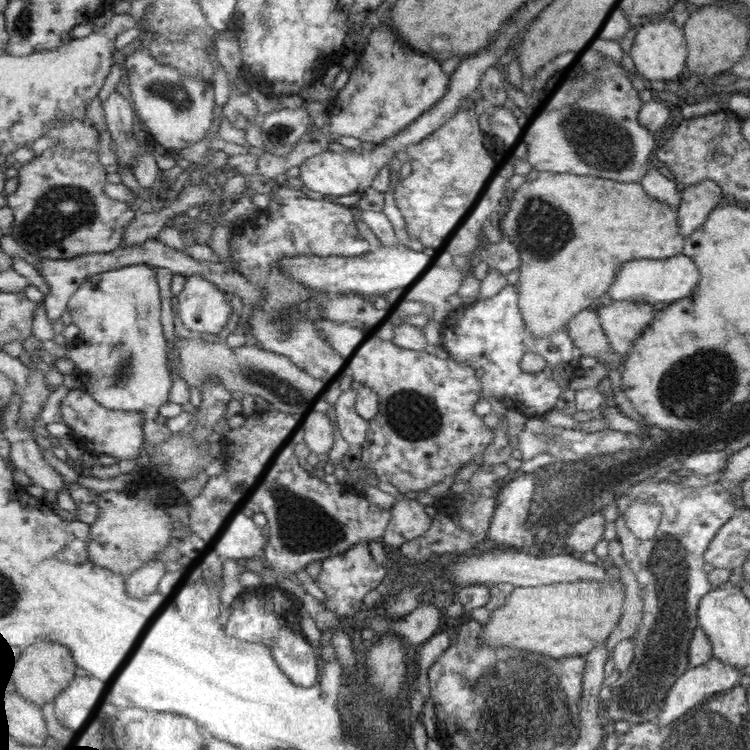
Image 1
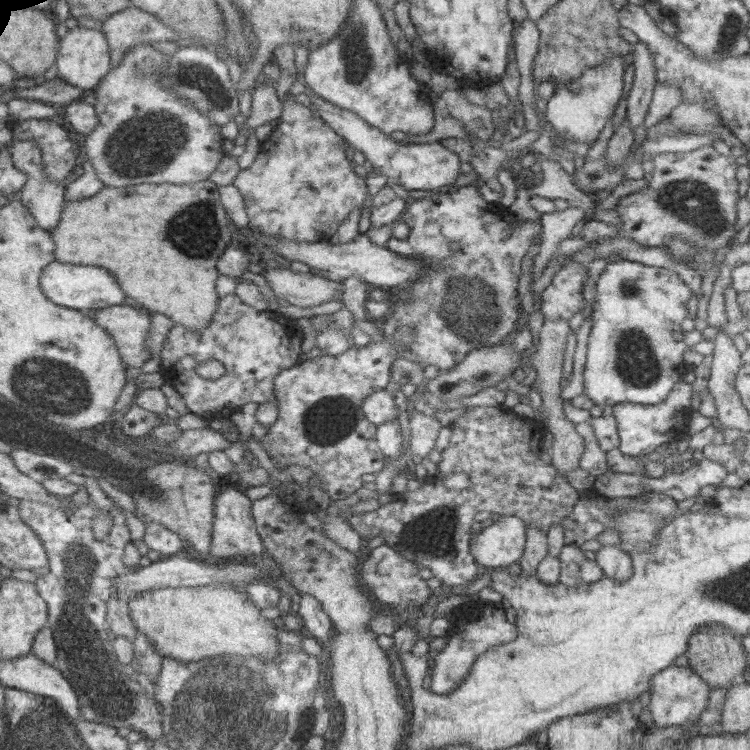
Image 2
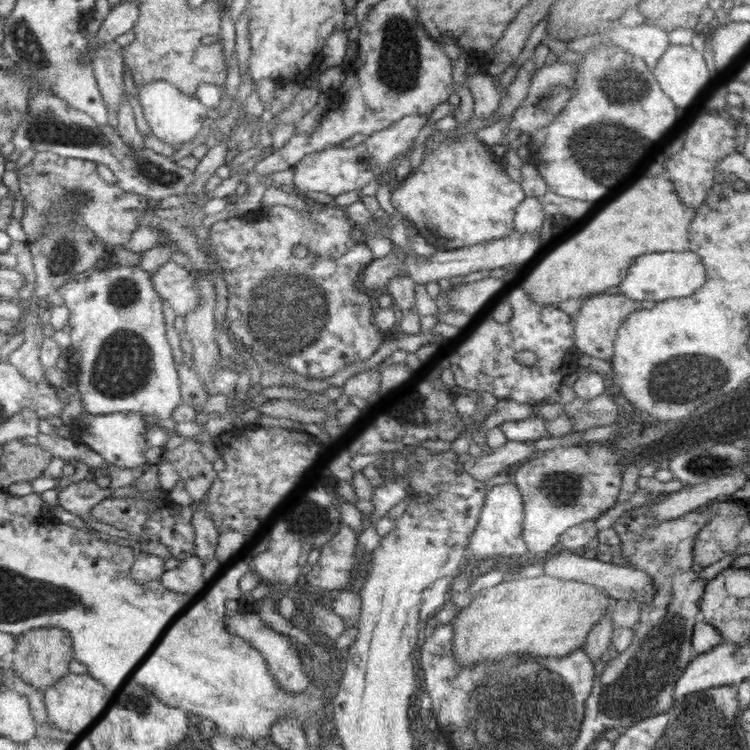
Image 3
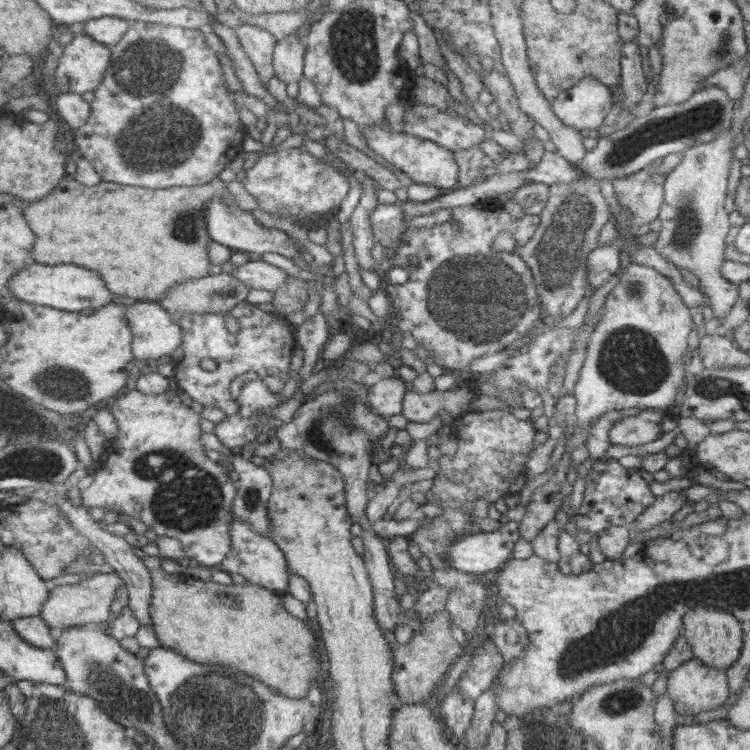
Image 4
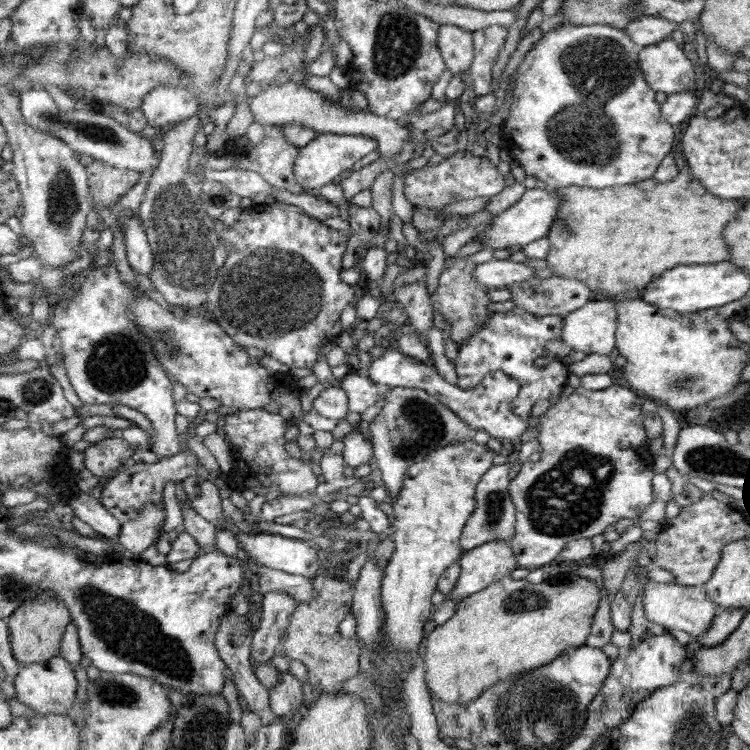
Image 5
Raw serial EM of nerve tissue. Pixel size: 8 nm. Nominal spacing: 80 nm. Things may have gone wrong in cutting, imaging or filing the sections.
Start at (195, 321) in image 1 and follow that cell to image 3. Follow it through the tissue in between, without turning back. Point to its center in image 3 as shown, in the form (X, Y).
(174, 283)

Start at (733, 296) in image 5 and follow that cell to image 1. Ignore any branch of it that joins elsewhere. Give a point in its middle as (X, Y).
(666, 281)

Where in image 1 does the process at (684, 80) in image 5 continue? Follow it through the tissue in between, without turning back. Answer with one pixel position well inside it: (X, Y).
(659, 51)

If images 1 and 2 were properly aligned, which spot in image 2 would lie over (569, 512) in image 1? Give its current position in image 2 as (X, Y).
(175, 515)

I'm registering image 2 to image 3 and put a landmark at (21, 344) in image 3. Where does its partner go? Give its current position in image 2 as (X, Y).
(733, 339)

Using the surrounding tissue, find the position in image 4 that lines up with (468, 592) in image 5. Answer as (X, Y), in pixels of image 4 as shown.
(281, 592)

